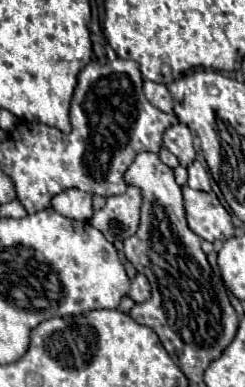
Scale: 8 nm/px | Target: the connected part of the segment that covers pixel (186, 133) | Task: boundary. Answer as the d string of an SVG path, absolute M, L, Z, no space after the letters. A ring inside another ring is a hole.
M177 124L177 126L171 126L169 130L165 130L163 148L167 148L171 154L175 154L181 166L189 166L195 160L193 134L185 124Z

